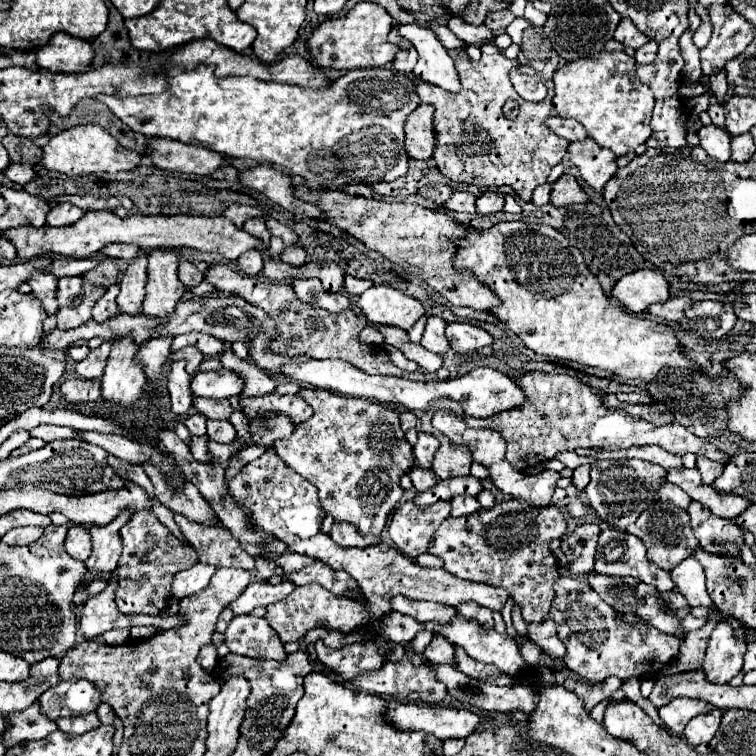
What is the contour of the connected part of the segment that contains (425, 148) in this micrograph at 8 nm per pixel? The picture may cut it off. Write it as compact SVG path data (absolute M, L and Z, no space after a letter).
M419 104L411 116L407 116L407 152L415 160L431 160L435 150L435 128L433 128L433 108L429 104Z

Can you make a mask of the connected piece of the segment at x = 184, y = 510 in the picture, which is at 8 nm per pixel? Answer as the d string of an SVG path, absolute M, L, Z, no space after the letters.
M143 464L143 468L145 468L147 476L151 478L151 482L155 486L155 496L159 498L159 502L163 506L171 508L177 514L183 514L189 520L205 524L205 526L219 524L215 510L191 482L187 482L187 488L183 488L183 492L167 492L167 488L163 488L163 476L159 476L159 472L155 472L155 468L147 468L147 464Z

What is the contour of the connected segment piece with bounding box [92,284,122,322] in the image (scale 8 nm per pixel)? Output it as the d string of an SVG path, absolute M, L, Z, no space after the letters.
M117 284L113 285L115 286L107 288L106 293L97 301L92 309L93 319L97 322L104 322L117 314L122 314L116 303L116 297L120 289Z

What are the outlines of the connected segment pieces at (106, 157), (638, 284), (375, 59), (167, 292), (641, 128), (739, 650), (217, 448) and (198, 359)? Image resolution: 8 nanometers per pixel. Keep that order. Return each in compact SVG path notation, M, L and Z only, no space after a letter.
M73 126L69 130L63 130L55 134L47 146L41 148L41 164L47 170L55 170L67 176L83 176L91 172L121 172L121 170L133 170L139 166L141 156L133 150L123 148L109 132L105 132L101 126Z
M635 270L613 286L613 296L625 304L629 312L645 312L653 302L669 300L669 284L655 270Z
M359 2L345 16L327 18L307 38L307 50L311 54L311 66L319 70L353 70L353 68L375 68L391 64L399 46L387 42L387 34L393 26L393 18L375 2Z
M153 250L147 266L147 286L143 300L143 314L155 320L167 318L175 312L185 286L177 278L179 254L177 250Z
M601 52L595 58L567 62L553 74L553 106L561 118L579 120L587 134L615 156L625 156L651 136L649 120L653 112L651 90L635 78L635 60L625 52Z
M719 624L709 638L703 662L707 680L715 684L727 684L741 670L743 654L745 654L745 642L735 640L733 628L729 624Z
M235 438L235 440L229 442L229 444L209 442L209 452L211 452L213 460L215 460L215 462L221 462L221 464L225 464L225 462L231 458L231 454L235 454L235 452L241 450L241 448L245 448L245 442L239 440L239 438Z
M183 348L179 352L173 352L171 354L171 360L177 362L177 360L185 360L187 362L187 372L189 376L195 374L195 370L199 368L199 364L203 362L203 354L197 350L197 348Z

